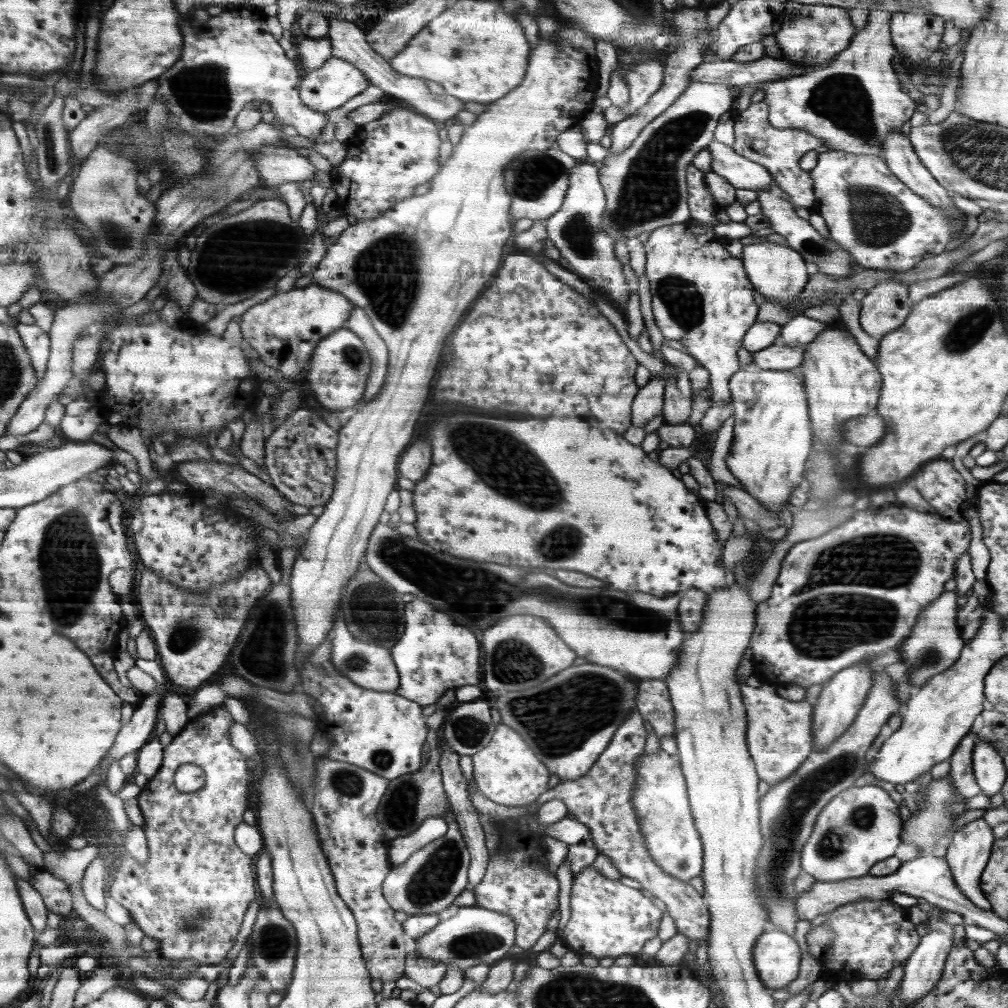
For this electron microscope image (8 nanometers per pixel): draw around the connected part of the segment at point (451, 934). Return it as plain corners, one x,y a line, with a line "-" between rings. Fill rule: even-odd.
475,905
460,907
456,915
440,921
430,932
414,938
413,942
420,956
464,970
480,963
492,965
508,957
517,935
518,929
510,915

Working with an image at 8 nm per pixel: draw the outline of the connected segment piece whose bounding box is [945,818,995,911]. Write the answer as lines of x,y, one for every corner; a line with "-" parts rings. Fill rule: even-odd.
983,818
969,822
949,838
949,846
945,855
956,886
968,900
971,900
978,908
987,911
991,910
991,904
980,888
980,878
987,865
995,841
992,829

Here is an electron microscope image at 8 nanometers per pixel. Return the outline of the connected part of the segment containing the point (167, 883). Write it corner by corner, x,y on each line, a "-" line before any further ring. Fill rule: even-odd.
220,704
216,708
208,711
205,714
196,716
196,719
188,720
188,724
184,726
184,729
173,737
171,743
163,748
163,763
160,770
151,779
147,780
146,785
142,788
137,796
142,816
144,817
143,829
145,837
147,838
147,845
149,848
148,862
144,864
138,864
130,852
122,846
122,848
116,849
116,853
108,853
112,859
118,859
118,863
113,862
112,868
115,870
112,873
112,878
109,883
109,894
125,908
129,909
132,914
133,920
140,926
140,930
144,932
145,936
150,938
158,938
159,953
164,957
171,960
195,960
199,966
205,964
220,964
226,954
230,952
233,947
237,936
239,935
246,911
248,910
250,902
254,901
254,888
256,888
256,880
254,880
254,872
252,872
252,856
244,854
238,848
238,845
234,840
234,833
238,824
242,822
242,816
244,816
244,810
248,808
248,794
250,794
250,774
248,774
248,764
244,760
244,756
239,750
236,750
230,744
229,731
234,724
232,716
226,712
226,707
-
183,764
196,764
200,766
205,772
205,783
202,788
196,790
196,792
180,792
177,788
174,788
173,778
176,769

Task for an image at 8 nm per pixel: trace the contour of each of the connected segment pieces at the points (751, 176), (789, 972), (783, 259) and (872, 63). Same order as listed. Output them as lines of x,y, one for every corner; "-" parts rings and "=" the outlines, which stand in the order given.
714,140
707,148
712,155
711,172
724,178
735,189
746,188
759,191
774,188
774,178
764,166
749,161
734,149
716,143
=
774,928
764,932
754,948
755,967
763,984
772,990
796,980
800,956
794,937
=
767,241
744,247
742,254
741,259
744,261
744,268
747,268
752,284
755,284
756,290
762,296
766,296
767,300
779,302
783,307
788,306
804,290
810,272
802,256
790,246
781,246
=
873,4
868,9
868,23
834,60
816,70
768,81
757,88
764,90
764,101
770,106
770,124
776,129
808,130
833,151
883,158
888,133
900,130
913,118
914,108
920,107
902,92
890,64
897,51
890,40
890,9
886,4

